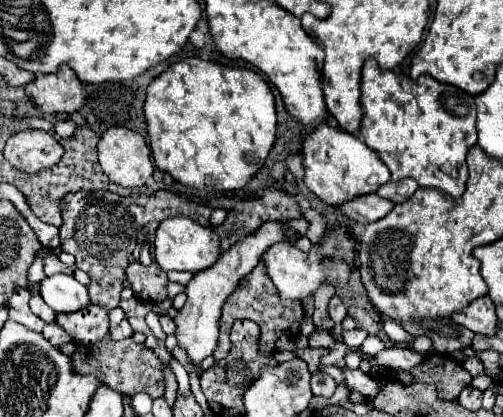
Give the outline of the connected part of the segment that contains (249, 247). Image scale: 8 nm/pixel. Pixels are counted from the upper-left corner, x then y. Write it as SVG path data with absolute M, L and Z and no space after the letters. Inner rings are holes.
M265 222L255 234L239 240L225 252L213 268L207 268L205 272L197 272L193 280L187 284L187 302L181 310L177 310L175 320L175 336L177 344L187 352L191 358L191 366L197 374L201 374L201 362L203 358L211 356L217 348L217 338L219 338L219 318L221 318L221 308L227 300L227 296L233 292L233 288L239 284L243 276L247 276L259 262L259 256L275 242L283 240L283 230L281 224L275 222Z

